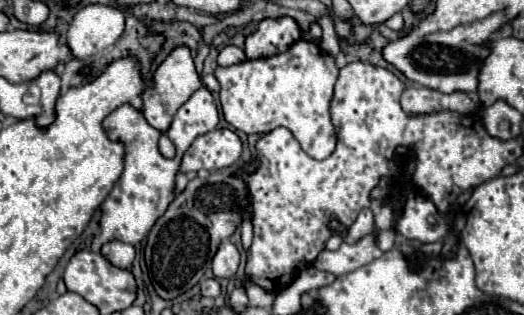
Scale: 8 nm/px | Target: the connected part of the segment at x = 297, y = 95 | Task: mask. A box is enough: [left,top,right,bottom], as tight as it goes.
[217,40,339,160]

